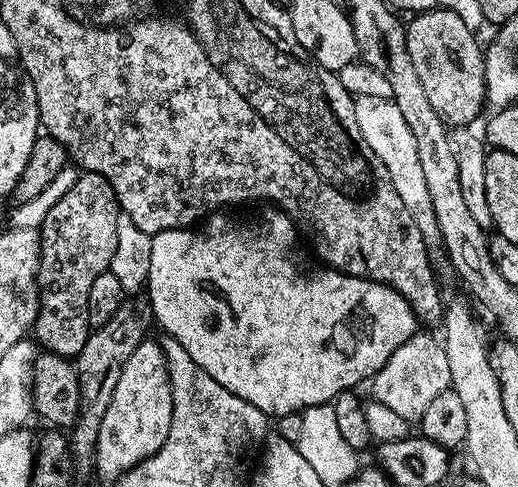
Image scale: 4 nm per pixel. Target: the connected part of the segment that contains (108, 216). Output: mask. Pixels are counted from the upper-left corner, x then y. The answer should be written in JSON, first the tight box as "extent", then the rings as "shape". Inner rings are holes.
{"extent":[34,172,121,360],"shape":[[[84,172],[74,188],[70,188],[70,192],[66,192],[66,196],[62,196],[54,208],[50,208],[46,220],[41,224],[38,231],[40,311],[36,314],[34,338],[47,353],[72,360],[86,344],[90,333],[90,284],[94,284],[103,270],[111,267],[121,212],[114,188],[110,188],[110,180],[101,174]]]}

